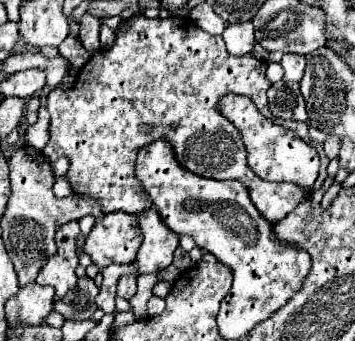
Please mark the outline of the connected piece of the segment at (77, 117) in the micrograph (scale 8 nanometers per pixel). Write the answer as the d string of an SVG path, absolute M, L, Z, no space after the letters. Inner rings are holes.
M134 17L110 49L92 55L80 69L72 89L52 89L48 93L50 141L42 155L48 161L68 157L70 169L66 177L72 191L98 197L104 213L140 213L140 209L152 207L152 201L134 177L136 153L150 139L166 137L172 141L178 161L192 173L220 181L238 179L248 189L260 215L274 225L292 213L308 193L294 183L270 183L256 177L246 163L248 151L240 131L218 111L220 99L228 93L246 95L264 117L298 133L302 141L314 143L306 123L282 121L270 113L266 99L270 83L264 75L266 61L254 55L230 55L222 37L206 33L188 17ZM126 105L134 109L120 113L120 107Z

